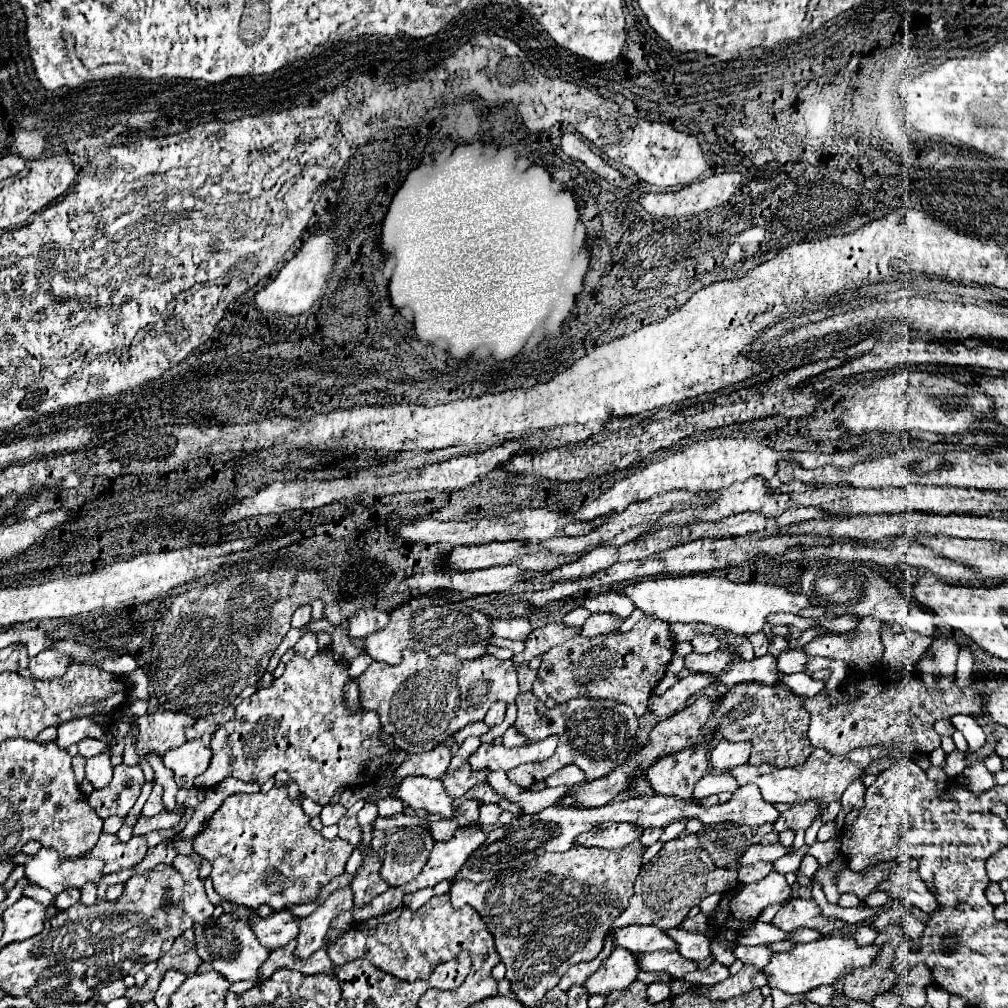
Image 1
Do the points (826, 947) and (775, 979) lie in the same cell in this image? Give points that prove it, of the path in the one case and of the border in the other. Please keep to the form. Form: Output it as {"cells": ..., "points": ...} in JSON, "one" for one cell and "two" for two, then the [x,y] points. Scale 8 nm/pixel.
{"cells":"one","points":[[801,965]]}

